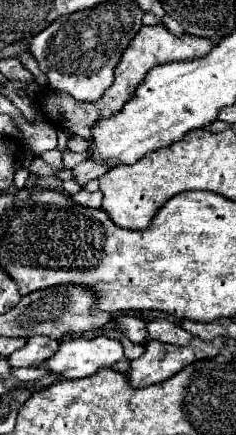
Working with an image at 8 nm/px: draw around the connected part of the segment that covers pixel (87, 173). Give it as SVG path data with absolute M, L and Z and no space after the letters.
M88 158L88 160L80 162L80 164L74 168L76 182L82 186L84 182L88 182L88 180L92 180L92 178L100 178L102 174L106 174L108 168L110 168L108 164L98 162L98 160L94 160L94 158Z

